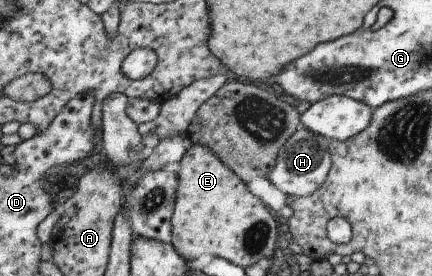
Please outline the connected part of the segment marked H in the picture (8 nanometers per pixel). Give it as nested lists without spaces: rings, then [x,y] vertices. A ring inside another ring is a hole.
[[[300,127],[296,133],[292,134],[292,137],[288,138],[288,143],[278,153],[276,165],[272,168],[269,177],[272,185],[275,185],[286,195],[295,197],[312,195],[320,185],[324,185],[324,181],[330,175],[333,164],[330,142],[331,139],[323,135],[316,135],[316,133]]]

